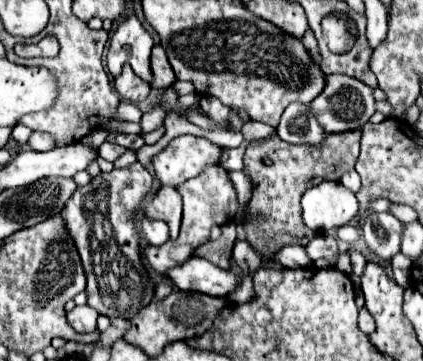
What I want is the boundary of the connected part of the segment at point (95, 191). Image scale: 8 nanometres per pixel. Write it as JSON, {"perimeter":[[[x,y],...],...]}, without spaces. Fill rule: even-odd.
{"perimeter":[[[136,162],[130,168],[96,176],[88,186],[78,188],[62,210],[64,226],[78,248],[86,274],[90,276],[86,288],[88,304],[108,318],[134,318],[154,298],[156,284],[142,264],[140,236],[134,226],[136,208],[142,204],[150,188],[150,172]],[[86,204],[96,204],[96,210],[88,210]],[[96,222],[102,224],[102,236],[96,236]],[[94,242],[100,250],[100,256],[94,256],[92,252]]]}

